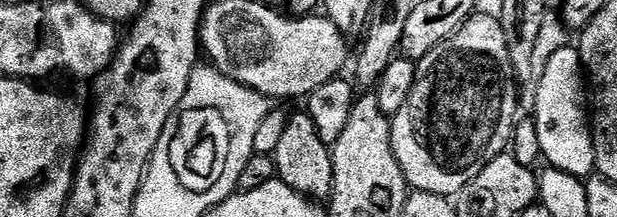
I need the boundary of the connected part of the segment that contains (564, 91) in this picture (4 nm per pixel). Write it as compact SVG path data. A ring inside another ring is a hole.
M568 45L561 49L561 53L555 54L549 65L545 65L545 77L541 77L537 85L533 118L539 151L548 159L546 162L557 170L575 175L579 180L586 180L595 171L595 150L589 118L589 95L581 74L578 46Z

